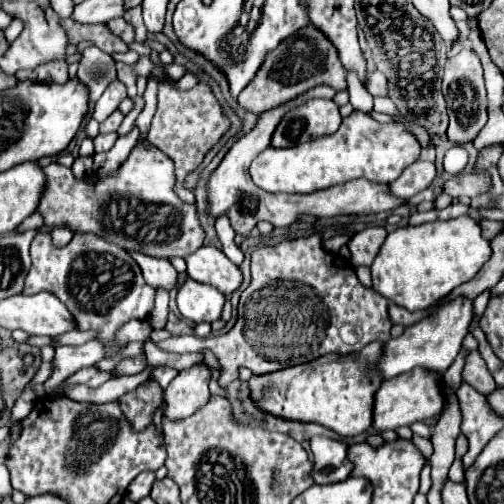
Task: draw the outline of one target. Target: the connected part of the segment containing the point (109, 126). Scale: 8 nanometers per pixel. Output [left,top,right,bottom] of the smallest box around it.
[99,110,124,133]

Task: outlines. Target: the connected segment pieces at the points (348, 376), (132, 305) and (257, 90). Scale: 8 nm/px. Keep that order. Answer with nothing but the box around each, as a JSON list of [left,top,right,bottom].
[[247,343,383,437],[23,233,155,341],[237,25,347,113]]

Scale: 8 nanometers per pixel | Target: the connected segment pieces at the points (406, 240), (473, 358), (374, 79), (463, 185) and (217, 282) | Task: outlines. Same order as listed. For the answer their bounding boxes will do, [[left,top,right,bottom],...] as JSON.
[[371,217,491,311],[463,351,495,393],[367,71,389,97],[443,171,489,197],[185,247,243,295]]

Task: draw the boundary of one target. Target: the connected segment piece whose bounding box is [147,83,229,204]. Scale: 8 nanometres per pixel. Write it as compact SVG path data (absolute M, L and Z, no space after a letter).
M165 83L159 85L159 105L151 121L147 139L153 145L157 145L175 163L177 181L175 181L174 191L182 201L189 204L196 202L194 194L184 188L187 173L201 165L205 153L219 141L219 137L225 133L227 127L229 127L229 121L225 119L221 105L203 83L199 83L189 91L177 91Z

